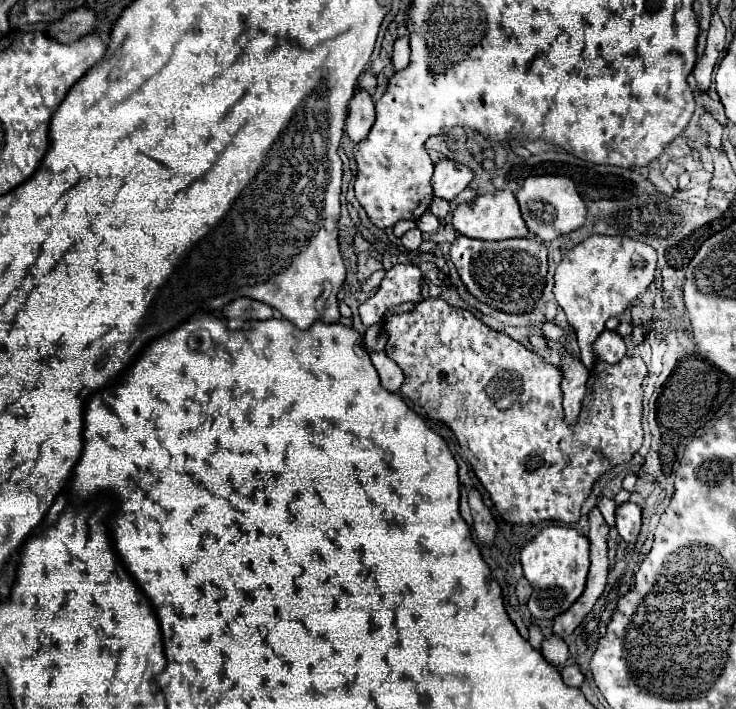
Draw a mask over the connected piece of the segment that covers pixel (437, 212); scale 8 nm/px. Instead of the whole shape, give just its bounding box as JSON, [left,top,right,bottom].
[430,198,450,222]

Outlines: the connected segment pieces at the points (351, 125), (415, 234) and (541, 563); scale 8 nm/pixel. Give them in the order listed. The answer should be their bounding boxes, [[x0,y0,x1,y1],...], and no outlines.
[[344,90,376,144],[402,228,422,250],[520,526,590,620]]

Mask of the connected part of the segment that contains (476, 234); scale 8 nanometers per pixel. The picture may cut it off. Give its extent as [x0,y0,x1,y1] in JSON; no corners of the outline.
[452,190,530,240]

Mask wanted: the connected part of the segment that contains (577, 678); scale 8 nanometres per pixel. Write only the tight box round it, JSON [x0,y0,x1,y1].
[562,664,584,688]

